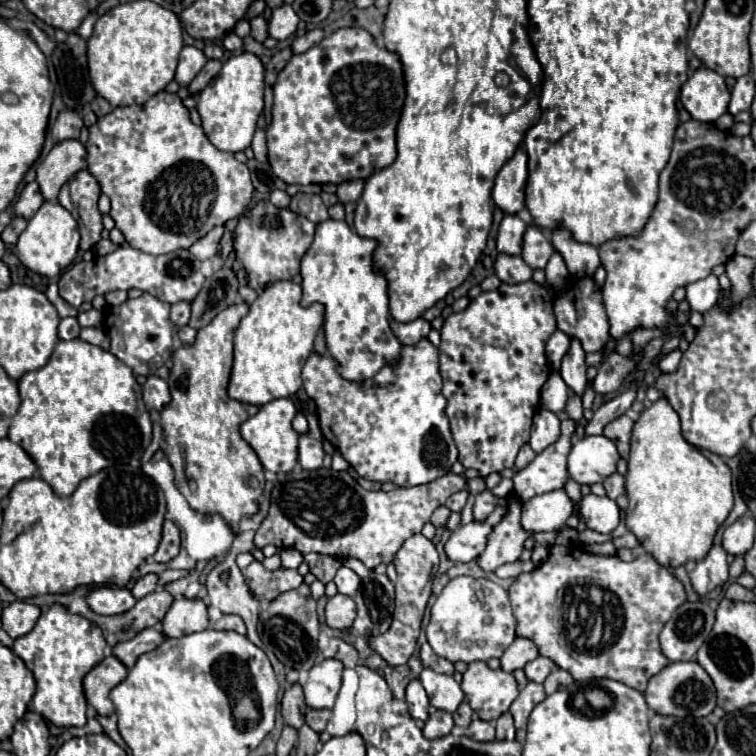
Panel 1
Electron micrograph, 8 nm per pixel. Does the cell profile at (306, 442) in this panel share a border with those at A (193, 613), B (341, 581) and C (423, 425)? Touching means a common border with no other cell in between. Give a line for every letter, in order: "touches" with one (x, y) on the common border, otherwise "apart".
A: apart
B: apart
C: touches (319, 426)

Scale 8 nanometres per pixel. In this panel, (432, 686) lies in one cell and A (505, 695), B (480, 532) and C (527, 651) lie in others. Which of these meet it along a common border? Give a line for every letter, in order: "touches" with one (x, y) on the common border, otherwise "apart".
A: touches (462, 692)
B: apart
C: apart

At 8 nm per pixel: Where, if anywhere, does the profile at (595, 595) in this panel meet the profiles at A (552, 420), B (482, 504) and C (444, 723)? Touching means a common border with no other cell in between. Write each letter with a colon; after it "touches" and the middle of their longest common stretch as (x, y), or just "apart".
A: apart
B: apart
C: apart

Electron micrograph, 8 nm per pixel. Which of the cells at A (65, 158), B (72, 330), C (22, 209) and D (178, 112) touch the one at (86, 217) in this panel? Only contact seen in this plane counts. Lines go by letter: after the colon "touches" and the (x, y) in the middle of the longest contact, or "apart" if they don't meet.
A: touches (66, 182)
B: apart
C: apart
D: touches (95, 179)

